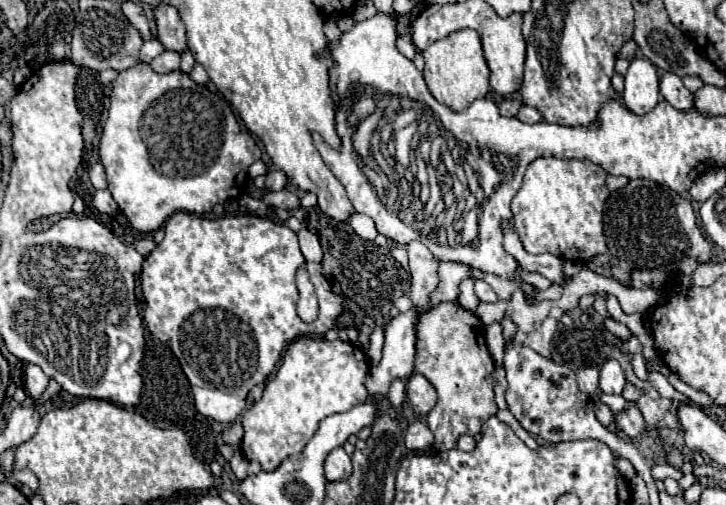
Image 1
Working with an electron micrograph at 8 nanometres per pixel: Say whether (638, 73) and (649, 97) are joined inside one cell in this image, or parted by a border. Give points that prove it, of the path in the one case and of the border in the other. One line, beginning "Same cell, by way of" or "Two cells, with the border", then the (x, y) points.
Same cell, by way of (643, 86)

